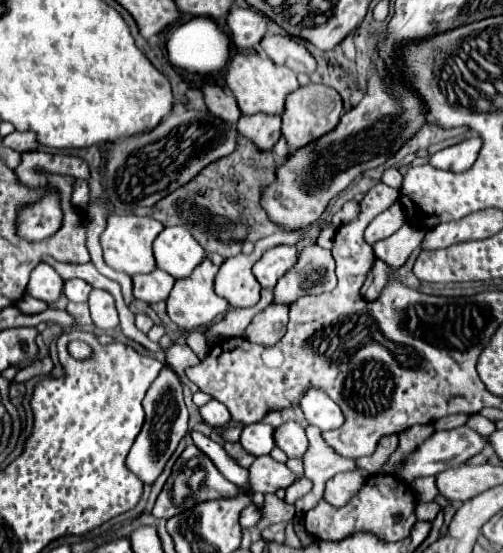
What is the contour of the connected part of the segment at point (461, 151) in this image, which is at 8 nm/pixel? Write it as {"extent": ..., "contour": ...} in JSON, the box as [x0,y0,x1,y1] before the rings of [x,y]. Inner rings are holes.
{"extent":[430,137,482,173],"contour":[[[472,137],[466,139],[458,145],[446,147],[438,153],[434,153],[430,157],[430,165],[442,171],[454,171],[454,173],[462,173],[466,169],[470,169],[478,157],[478,151],[482,147],[482,139],[480,137]]]}

